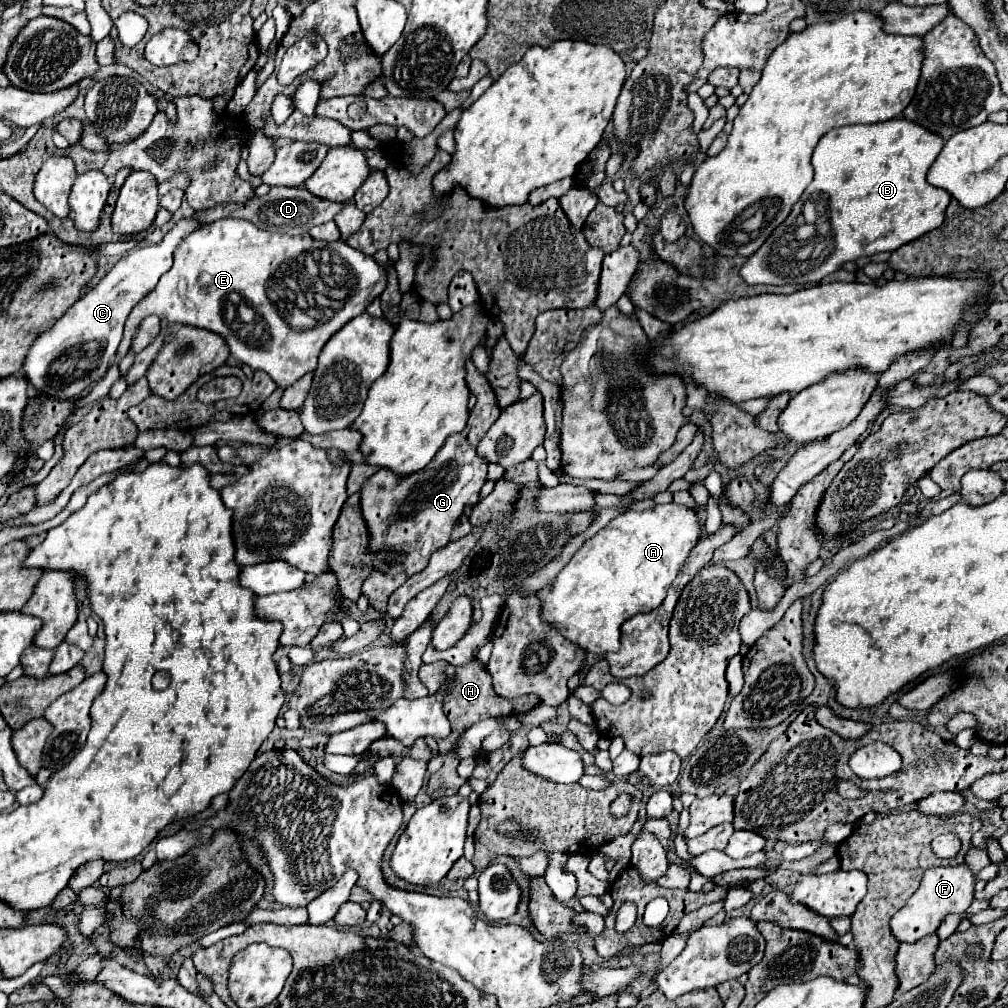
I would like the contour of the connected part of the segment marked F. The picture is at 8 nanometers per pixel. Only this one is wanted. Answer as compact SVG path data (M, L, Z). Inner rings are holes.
M968 865L928 869L922 877L918 891L890 919L892 935L898 939L898 943L914 943L930 933L936 933L936 929L940 927L940 923L944 921L946 915L950 915L950 913L962 915L970 907L970 903L974 901L974 883L976 883L976 877L970 873Z

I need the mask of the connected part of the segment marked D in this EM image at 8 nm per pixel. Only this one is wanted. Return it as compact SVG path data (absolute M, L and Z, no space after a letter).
M272 187L266 195L262 195L262 197L254 195L252 201L244 201L242 205L216 205L210 209L194 211L194 215L198 217L198 221L202 221L202 225L224 219L224 217L240 217L240 219L252 221L262 231L298 235L298 233L306 233L308 229L334 219L334 215L340 209L342 209L342 203L320 199L320 197L308 193L304 187Z

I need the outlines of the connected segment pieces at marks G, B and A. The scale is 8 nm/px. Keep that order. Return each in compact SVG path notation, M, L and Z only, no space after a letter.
M470 361L466 363L466 385L476 395L476 405L470 409L470 417L462 433L450 437L422 471L408 477L398 477L392 471L380 469L360 487L360 507L366 527L370 529L370 549L366 551L384 551L394 555L388 571L374 569L361 587L361 593L380 615L386 615L388 597L394 593L394 589L398 589L414 573L426 569L432 553L450 543L452 527L462 517L464 505L478 503L478 493L486 481L488 465L476 455L476 445L498 419L500 407L496 405L496 395L492 393L490 383Z
M902 117L872 125L844 125L828 131L812 155L814 181L796 201L790 215L772 231L762 247L748 257L740 269L740 277L748 285L820 283L826 275L838 271L848 261L872 257L874 253L882 251L892 253L898 247L940 227L944 221L944 211L950 203L950 195L944 189L932 187L926 181L926 171L942 147L942 137L934 137L934 133L928 133L924 127Z
M668 503L668 505L656 505L648 511L626 511L610 525L600 529L596 537L592 537L574 557L572 561L558 573L552 587L542 593L542 619L550 623L550 627L558 629L568 641L582 647L588 653L594 655L606 655L610 651L618 651L620 647L620 625L636 615L636 613L648 613L656 609L672 585L674 577L678 575L680 567L684 565L684 559L692 551L692 547L698 543L700 535L700 517L696 511Z

